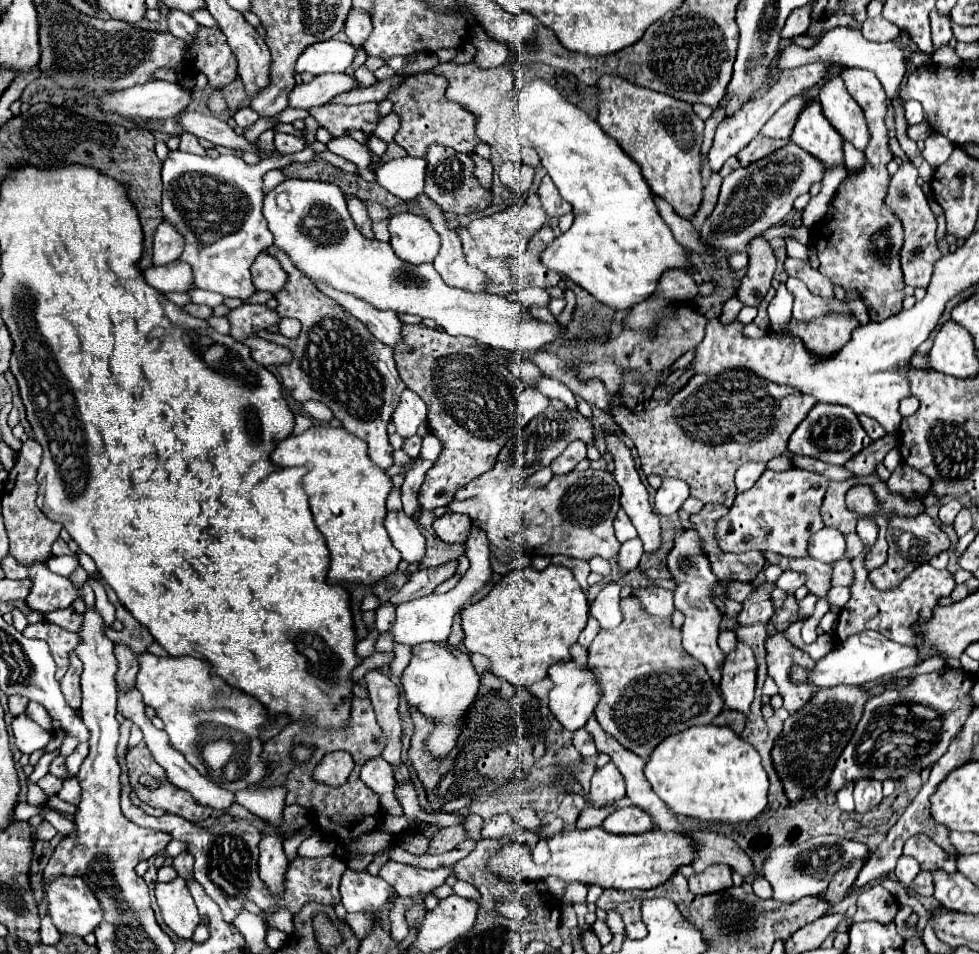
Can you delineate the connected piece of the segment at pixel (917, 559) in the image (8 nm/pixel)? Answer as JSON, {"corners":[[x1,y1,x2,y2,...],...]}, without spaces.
{"corners":[[920,514,916,518,894,516,890,520,886,540,888,540,888,546,890,546,888,560,886,560,886,564,882,564,882,568,874,568,874,572,870,572,872,584,880,590,896,588,902,582,902,578,906,578,914,568,918,568,920,564,928,562,932,556,950,548,948,536,934,524,934,520,928,514]]}

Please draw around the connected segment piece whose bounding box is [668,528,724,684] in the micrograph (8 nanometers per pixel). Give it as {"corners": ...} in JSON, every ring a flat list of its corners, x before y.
{"corners":[[680,528,680,532,676,534,676,544,674,544,672,552,668,554,668,568,670,568,672,576,674,576,674,582,678,584,678,590,676,590,676,596,674,596,674,604,686,616,684,626,682,626,684,650,692,658,696,658,700,664,706,666,706,670,708,670,708,674,710,674,714,684,720,684,724,652,718,648,716,638,718,638,718,626,720,626,722,614,716,608,714,598,708,596,710,588,716,584,716,576,710,570,710,562,704,556,704,552,700,548,700,538,698,538,698,534,694,530]]}

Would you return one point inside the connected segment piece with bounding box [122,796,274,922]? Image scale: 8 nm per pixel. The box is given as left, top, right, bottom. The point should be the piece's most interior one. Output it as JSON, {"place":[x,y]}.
{"place":[226,855]}

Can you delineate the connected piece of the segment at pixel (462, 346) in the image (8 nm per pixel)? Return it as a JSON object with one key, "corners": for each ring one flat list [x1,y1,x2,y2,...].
{"corners":[[402,324,402,344,394,348,394,360,406,388,416,392,426,402,430,434,442,442,442,452,426,474,418,494,420,506,428,510,448,506,458,488,488,472,496,464,496,456,504,444,548,406,548,398,544,394,518,380,506,366,490,358,474,340,450,336,442,330,430,330,424,324]]}

